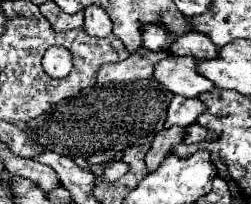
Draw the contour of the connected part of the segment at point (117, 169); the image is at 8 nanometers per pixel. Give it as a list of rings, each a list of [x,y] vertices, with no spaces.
[[[112,162],[112,164],[104,170],[104,178],[110,180],[110,182],[114,182],[114,180],[118,180],[124,172],[126,172],[126,164],[124,164],[124,162]]]

